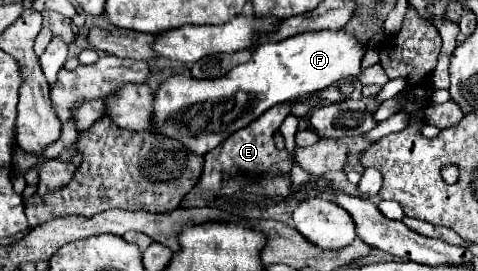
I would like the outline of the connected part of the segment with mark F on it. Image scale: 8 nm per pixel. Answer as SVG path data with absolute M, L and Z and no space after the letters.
M345 29L307 31L295 37L277 41L277 43L261 43L257 49L253 49L253 55L247 63L233 67L227 75L219 79L193 79L193 77L183 77L183 75L169 77L155 93L155 127L161 135L179 139L193 153L205 155L215 145L225 141L231 133L249 125L273 105L283 103L303 93L321 91L325 87L335 85L343 77L357 77L361 73L363 55L365 55L365 45L361 45L359 39Z

